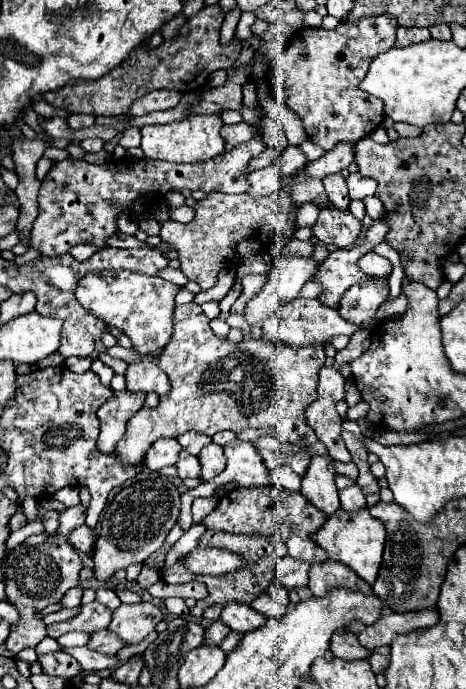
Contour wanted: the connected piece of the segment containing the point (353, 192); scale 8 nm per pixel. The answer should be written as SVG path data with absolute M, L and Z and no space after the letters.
M359 172L357 174L349 174L347 178L347 186L349 186L349 196L355 200L363 200L367 196L373 196L377 190L377 184L373 178L365 178Z

